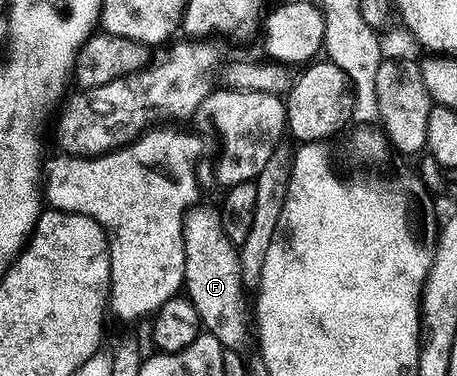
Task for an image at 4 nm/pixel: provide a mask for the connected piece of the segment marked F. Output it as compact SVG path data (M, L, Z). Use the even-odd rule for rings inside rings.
M195 205L186 211L183 225L185 294L198 311L203 330L214 335L221 346L245 352L250 333L252 311L246 303L246 286L241 273L239 248L222 227L221 215L215 207Z

